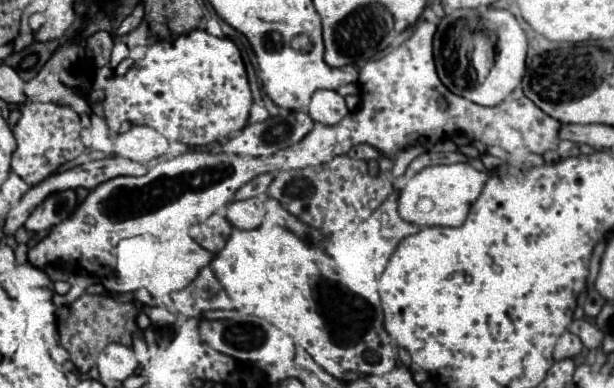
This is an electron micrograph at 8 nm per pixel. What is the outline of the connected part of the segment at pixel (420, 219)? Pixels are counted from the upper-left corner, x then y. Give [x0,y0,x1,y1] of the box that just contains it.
[398,162,488,228]

